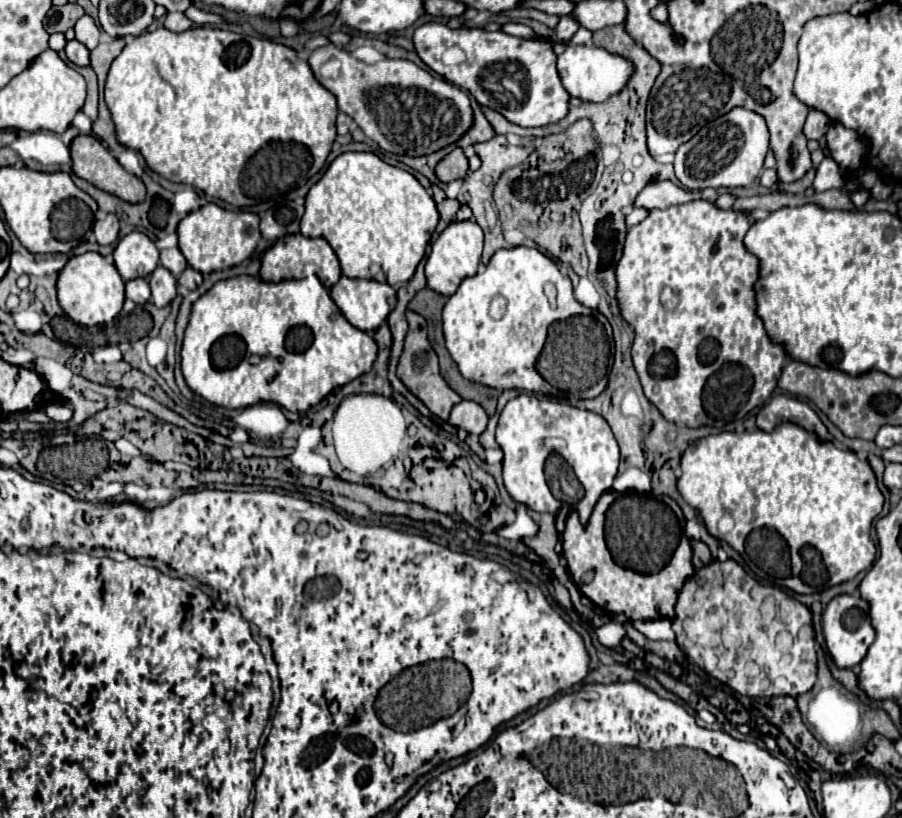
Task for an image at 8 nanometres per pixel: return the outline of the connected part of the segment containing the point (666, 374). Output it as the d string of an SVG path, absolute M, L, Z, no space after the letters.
M694 200L694 202L670 206L666 210L652 210L650 216L646 220L642 220L640 224L632 226L626 236L622 260L616 264L616 276L618 276L618 302L620 302L622 316L628 320L628 324L632 324L632 328L636 332L636 340L632 346L634 368L640 376L646 398L660 410L660 414L666 420L672 420L674 424L684 424L688 428L712 426L712 428L720 430L728 422L744 418L754 408L764 406L766 400L772 396L776 382L780 378L780 372L782 372L782 364L788 358L782 346L772 344L768 340L764 324L756 316L754 284L756 284L756 276L758 276L758 264L756 264L756 258L742 244L742 238L748 232L748 228L750 228L750 222L746 220L744 214L734 212L734 210L718 210L712 202L706 202L706 200Z

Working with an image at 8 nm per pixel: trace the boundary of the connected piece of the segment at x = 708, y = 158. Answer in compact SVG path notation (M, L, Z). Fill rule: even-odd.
M734 108L732 112L706 124L688 144L682 144L676 152L674 172L680 184L688 190L702 188L744 188L754 184L762 172L762 164L768 152L768 126L762 116L748 112L746 108Z

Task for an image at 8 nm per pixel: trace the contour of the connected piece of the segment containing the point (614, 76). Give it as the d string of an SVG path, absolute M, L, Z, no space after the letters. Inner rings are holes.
M570 44L556 60L556 70L562 80L566 92L574 98L584 102L604 102L610 94L618 92L628 84L628 76L632 74L632 62L624 60L622 56L612 56L604 52L604 48L596 46L574 46Z

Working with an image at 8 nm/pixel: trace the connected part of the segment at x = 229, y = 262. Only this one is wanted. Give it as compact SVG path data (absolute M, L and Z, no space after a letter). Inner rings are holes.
M210 202L194 212L190 212L180 224L178 224L178 238L180 244L178 248L186 256L188 264L202 272L216 272L216 270L226 270L230 266L238 266L246 258L252 256L260 242L260 230L258 230L260 218L252 212L232 212L224 210L218 204Z

